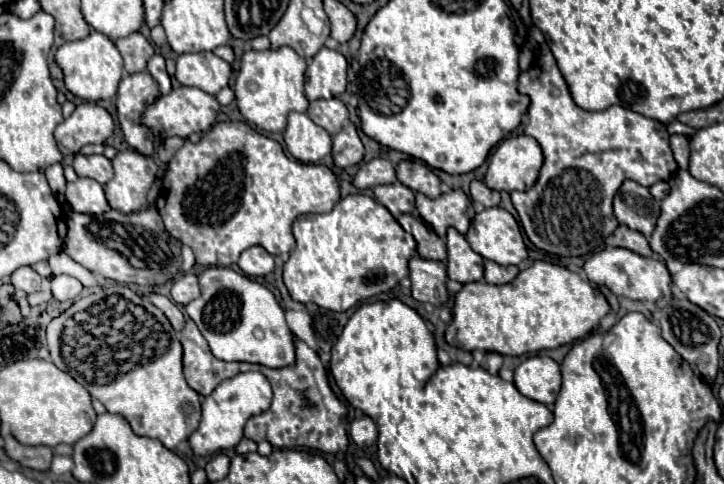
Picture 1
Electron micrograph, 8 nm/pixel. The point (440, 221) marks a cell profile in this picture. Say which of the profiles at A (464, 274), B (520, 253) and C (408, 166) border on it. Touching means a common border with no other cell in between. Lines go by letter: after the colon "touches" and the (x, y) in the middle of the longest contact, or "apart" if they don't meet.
A: touches (455, 229)
B: touches (470, 223)
C: touches (427, 195)

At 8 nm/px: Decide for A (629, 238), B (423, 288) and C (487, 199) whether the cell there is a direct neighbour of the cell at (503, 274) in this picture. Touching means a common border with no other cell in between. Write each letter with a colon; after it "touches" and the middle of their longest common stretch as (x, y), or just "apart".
A: apart
B: apart
C: apart

